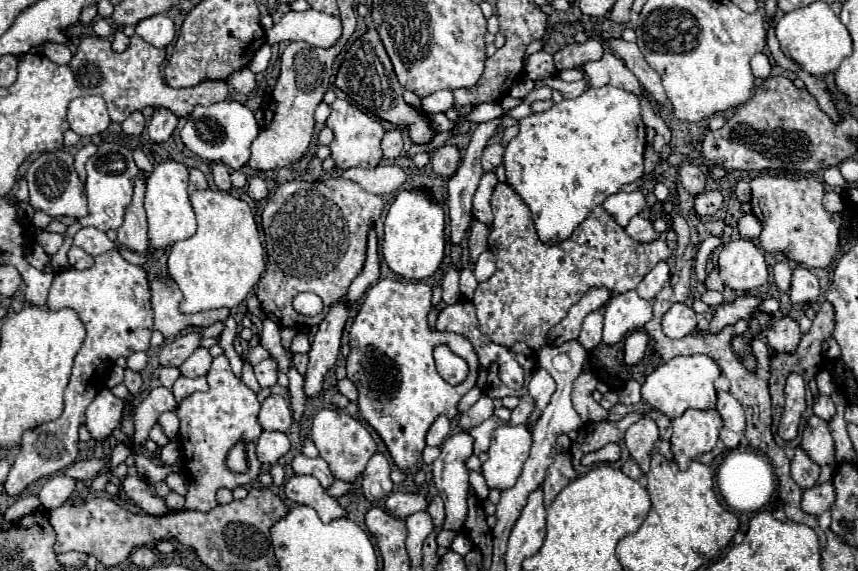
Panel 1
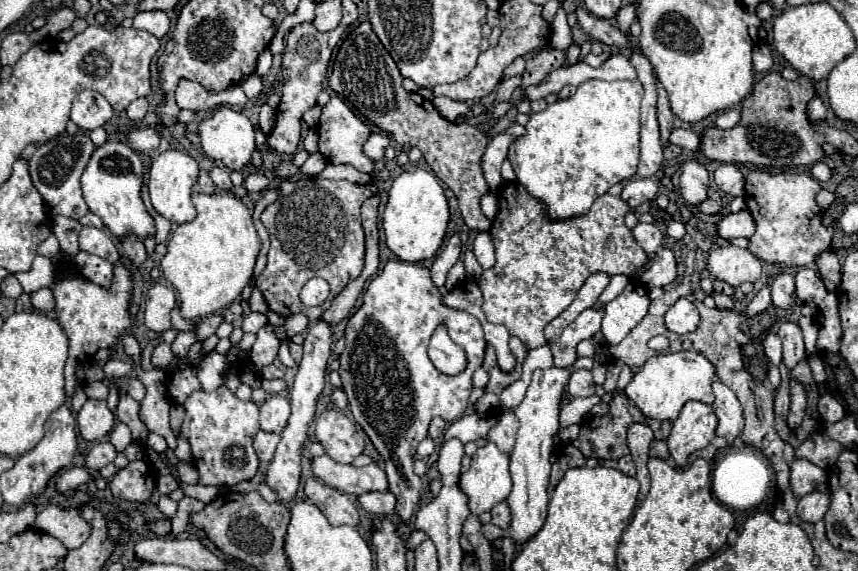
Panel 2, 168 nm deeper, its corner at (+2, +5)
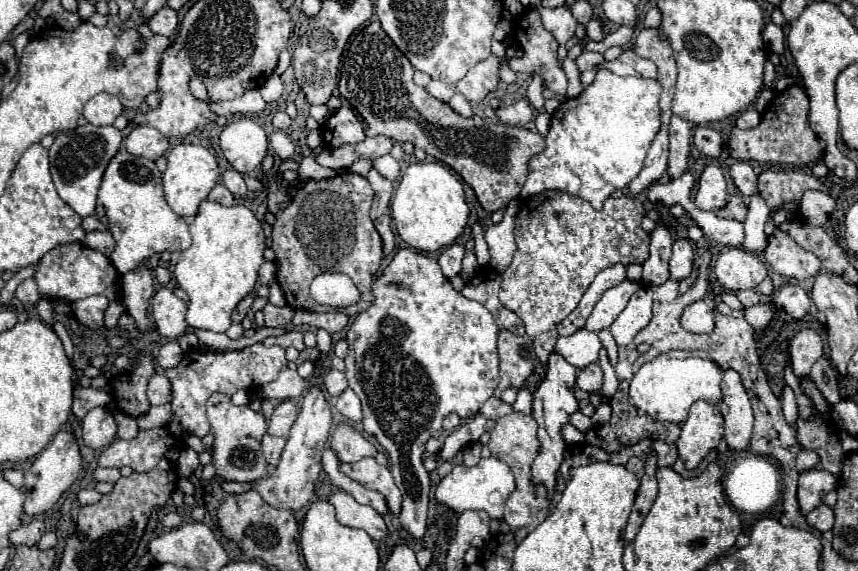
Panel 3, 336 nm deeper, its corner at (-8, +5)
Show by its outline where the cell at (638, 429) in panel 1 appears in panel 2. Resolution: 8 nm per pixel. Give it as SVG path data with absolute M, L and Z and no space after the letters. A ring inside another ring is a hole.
M635 423L629 427L629 433L627 433L627 443L629 443L629 449L631 449L631 457L633 457L633 463L637 467L637 481L641 483L641 489L639 489L639 495L637 495L637 507L641 505L641 501L645 499L647 491L649 491L649 471L647 471L647 461L649 461L649 445L653 441L653 431L643 425L643 423Z

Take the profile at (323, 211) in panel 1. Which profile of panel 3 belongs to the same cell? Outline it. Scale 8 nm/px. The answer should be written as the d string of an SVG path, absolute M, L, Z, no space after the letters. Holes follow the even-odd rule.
M345 171L331 179L307 181L291 199L291 203L275 215L271 233L275 261L279 263L275 277L287 299L287 307L301 311L329 311L329 307L315 303L309 295L311 281L325 271L349 275L361 293L359 303L341 307L343 313L355 315L373 303L371 285L377 277L383 251L381 237L369 217L371 203L373 189L367 179Z

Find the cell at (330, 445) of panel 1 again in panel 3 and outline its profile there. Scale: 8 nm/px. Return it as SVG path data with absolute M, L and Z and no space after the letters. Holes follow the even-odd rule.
M339 423L335 427L331 437L331 449L337 453L339 461L345 461L345 463L355 463L363 457L377 455L375 445L349 423Z

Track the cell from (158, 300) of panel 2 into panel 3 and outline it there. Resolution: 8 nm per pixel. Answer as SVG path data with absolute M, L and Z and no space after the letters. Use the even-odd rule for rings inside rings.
M163 287L161 291L157 291L151 305L153 305L153 319L157 325L157 331L163 337L177 339L187 331L187 321L185 321L187 305L183 299L175 295L173 289Z

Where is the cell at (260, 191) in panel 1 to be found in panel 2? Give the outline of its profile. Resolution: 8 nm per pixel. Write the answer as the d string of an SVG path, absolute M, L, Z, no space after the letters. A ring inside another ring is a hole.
M249 175L247 179L245 179L245 187L247 187L247 191L255 191L255 193L259 193L259 191L263 191L263 189L267 189L269 187L269 179L267 177L263 177L263 175Z

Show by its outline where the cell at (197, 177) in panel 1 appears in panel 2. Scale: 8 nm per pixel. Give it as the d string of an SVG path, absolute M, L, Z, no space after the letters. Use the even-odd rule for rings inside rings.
M205 171L199 173L199 179L197 179L193 191L195 191L195 193L207 193L207 195L215 193L215 185L213 185L213 181L209 179L209 175L207 175Z

